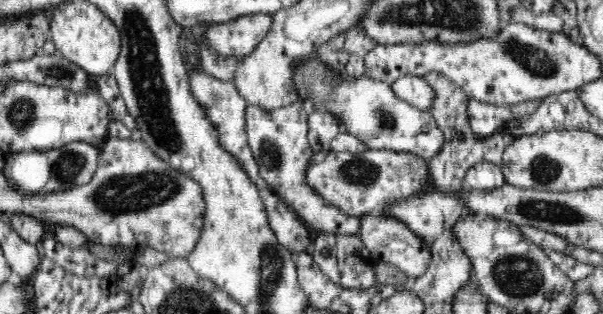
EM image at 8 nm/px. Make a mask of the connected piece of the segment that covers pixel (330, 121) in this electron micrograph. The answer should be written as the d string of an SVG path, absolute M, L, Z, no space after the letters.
M310 109L308 114L308 141L317 153L330 151L333 138L340 133L337 119L329 111Z

